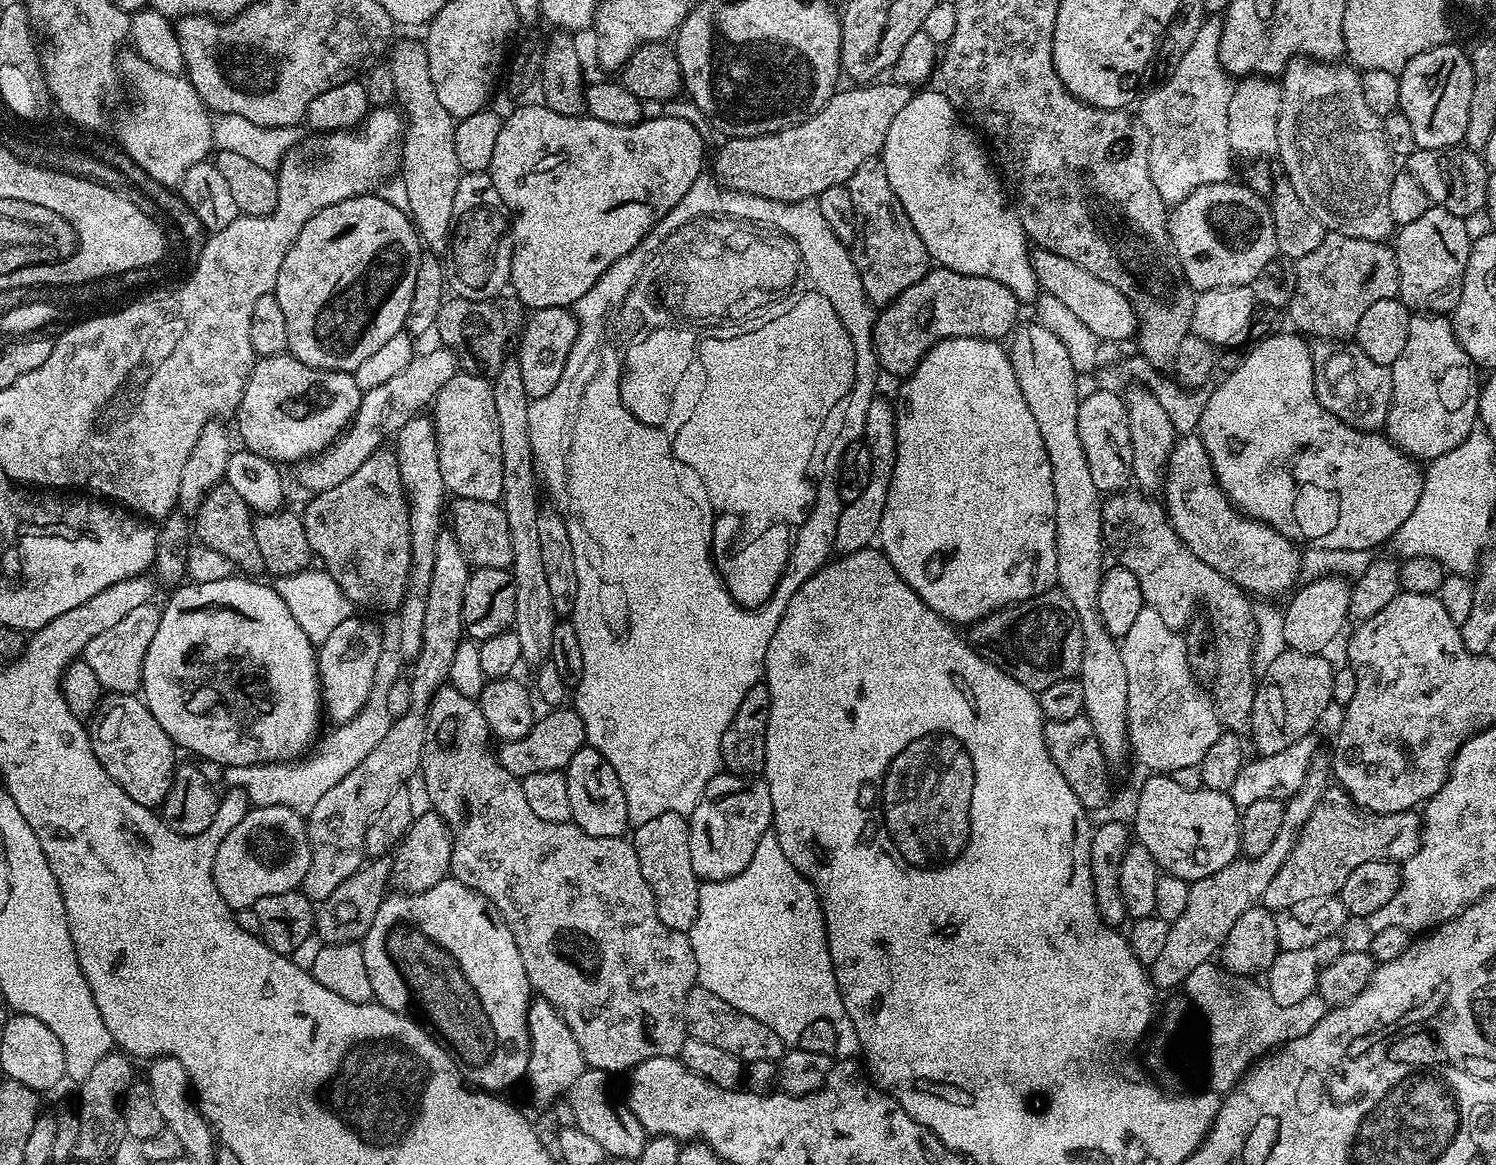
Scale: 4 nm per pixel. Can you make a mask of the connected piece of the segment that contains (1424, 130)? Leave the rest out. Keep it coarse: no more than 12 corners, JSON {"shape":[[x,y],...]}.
{"shape":[[1455,42],[1398,74],[1417,148],[1464,144],[1472,58]]}

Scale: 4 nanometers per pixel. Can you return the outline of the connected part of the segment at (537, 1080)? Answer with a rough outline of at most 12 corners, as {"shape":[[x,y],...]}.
{"shape":[[541,998],[528,1008],[528,1092],[551,1109],[584,1073],[578,1041]]}

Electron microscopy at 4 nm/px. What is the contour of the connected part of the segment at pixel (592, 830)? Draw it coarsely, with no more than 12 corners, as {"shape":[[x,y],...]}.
{"shape":[[591,746],[564,777],[571,823],[598,838],[629,831],[614,766]]}

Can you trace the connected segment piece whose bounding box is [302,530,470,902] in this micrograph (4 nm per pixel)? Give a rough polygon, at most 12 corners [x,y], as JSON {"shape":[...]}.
{"shape":[[441,530],[410,710],[307,813],[302,891],[366,863],[378,810],[420,772],[428,707],[465,639],[470,565]]}

